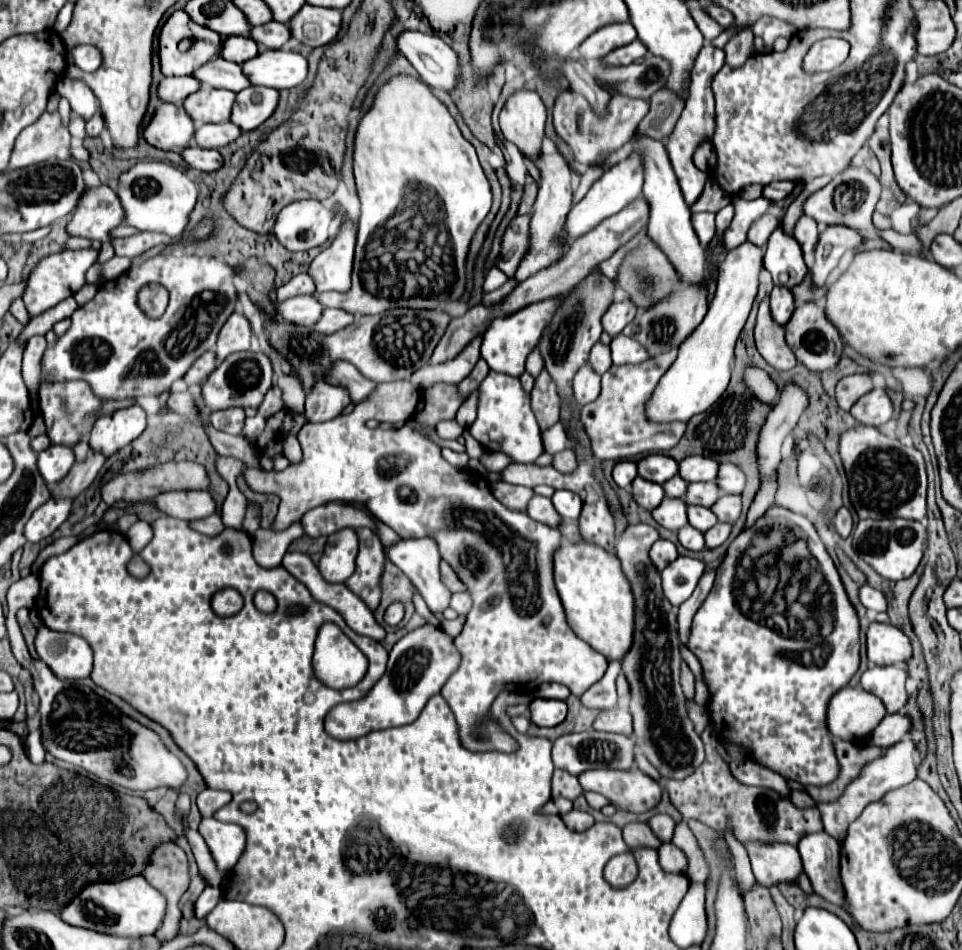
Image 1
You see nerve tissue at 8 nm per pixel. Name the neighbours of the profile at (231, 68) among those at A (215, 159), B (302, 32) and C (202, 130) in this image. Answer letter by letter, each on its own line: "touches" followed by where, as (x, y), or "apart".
A: apart
B: apart
C: apart

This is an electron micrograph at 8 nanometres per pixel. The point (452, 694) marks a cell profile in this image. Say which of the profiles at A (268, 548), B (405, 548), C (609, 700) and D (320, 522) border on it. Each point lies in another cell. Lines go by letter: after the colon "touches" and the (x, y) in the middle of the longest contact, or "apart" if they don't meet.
A: touches (284, 529)
B: touches (424, 537)
C: touches (595, 682)
D: touches (324, 502)

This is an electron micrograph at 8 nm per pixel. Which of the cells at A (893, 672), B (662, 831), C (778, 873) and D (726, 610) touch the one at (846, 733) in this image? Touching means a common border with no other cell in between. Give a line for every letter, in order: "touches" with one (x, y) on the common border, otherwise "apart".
A: touches (877, 697)
B: apart
C: apart
D: touches (826, 710)

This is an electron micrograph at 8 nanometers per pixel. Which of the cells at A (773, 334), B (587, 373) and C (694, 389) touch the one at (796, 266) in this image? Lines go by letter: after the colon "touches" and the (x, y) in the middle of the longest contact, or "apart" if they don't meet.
A: apart
B: apart
C: touches (762, 257)

